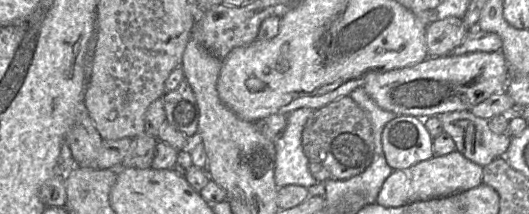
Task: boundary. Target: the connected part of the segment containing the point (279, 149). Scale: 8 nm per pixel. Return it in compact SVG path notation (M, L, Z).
M299 108L289 113L283 135L274 142L274 179L278 188L286 185L309 188L317 183L309 171L309 160L304 154L301 141L304 125L313 112L310 108Z

